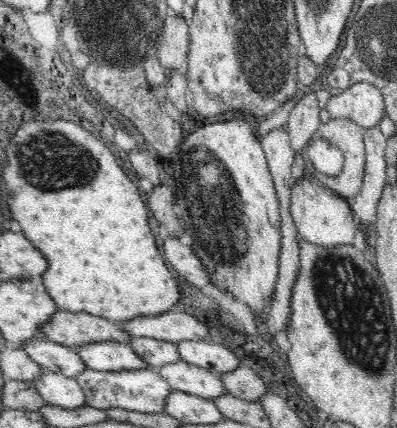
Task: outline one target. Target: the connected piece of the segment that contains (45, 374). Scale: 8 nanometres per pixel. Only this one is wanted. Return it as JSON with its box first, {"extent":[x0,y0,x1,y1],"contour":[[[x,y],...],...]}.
{"extent":[33,369,86,409],"contour":[[[44,369],[33,382],[48,405],[63,409],[75,409],[86,405],[84,391],[76,378]]]}

